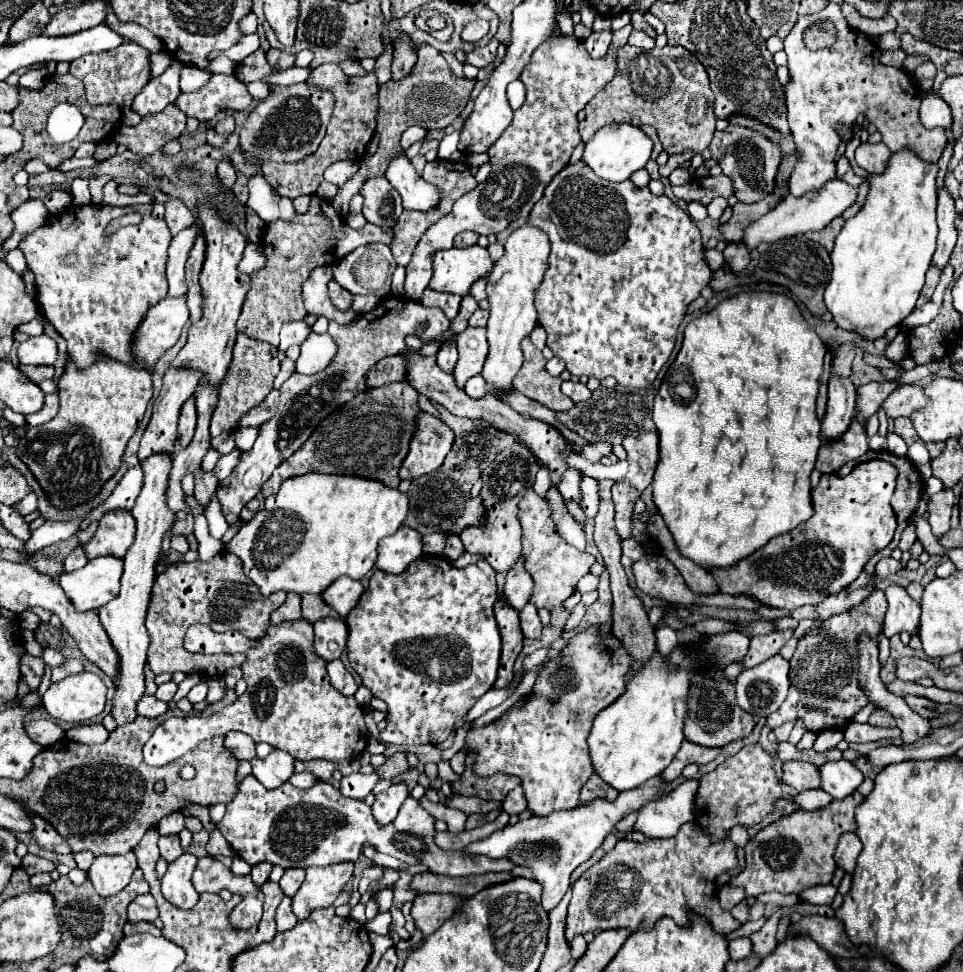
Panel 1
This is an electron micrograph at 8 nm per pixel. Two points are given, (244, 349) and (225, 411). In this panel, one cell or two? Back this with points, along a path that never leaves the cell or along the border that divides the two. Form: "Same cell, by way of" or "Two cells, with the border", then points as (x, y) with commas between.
Same cell, by way of (239, 353), (231, 404)

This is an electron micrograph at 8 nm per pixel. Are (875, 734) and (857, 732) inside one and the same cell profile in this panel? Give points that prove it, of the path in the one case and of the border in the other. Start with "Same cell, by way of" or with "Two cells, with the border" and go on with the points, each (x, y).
Same cell, by way of (866, 735)

